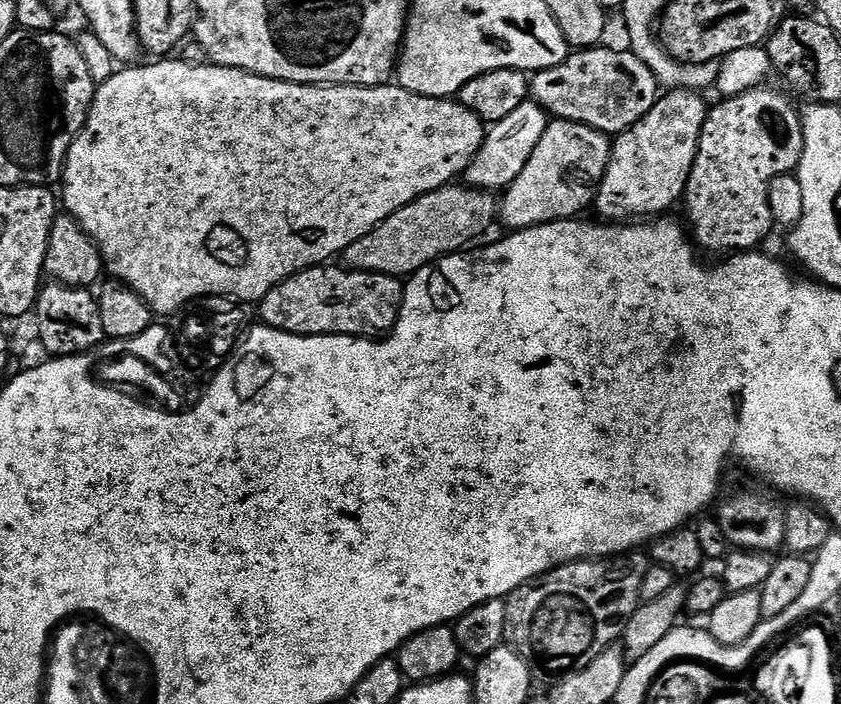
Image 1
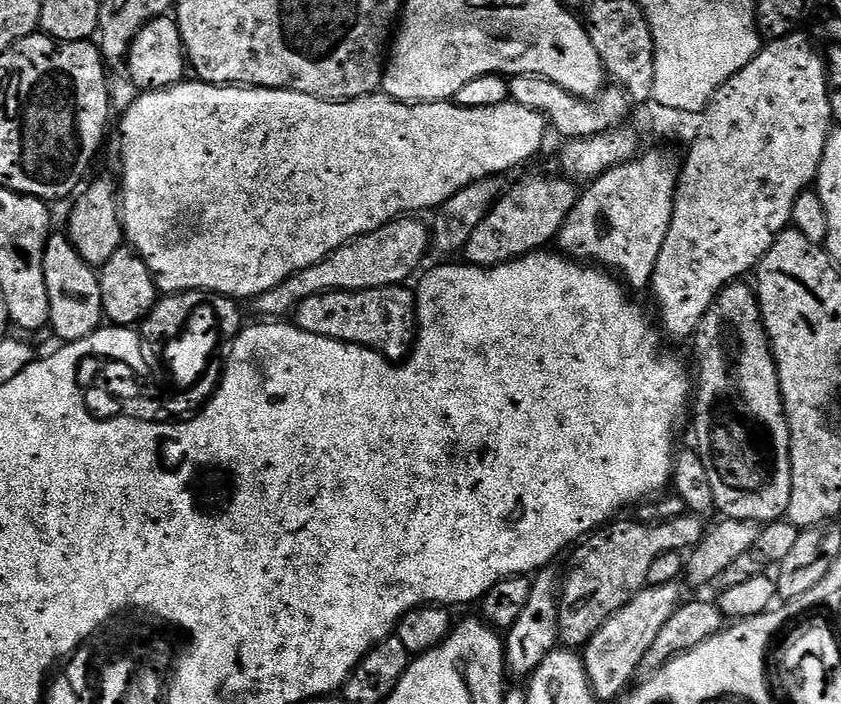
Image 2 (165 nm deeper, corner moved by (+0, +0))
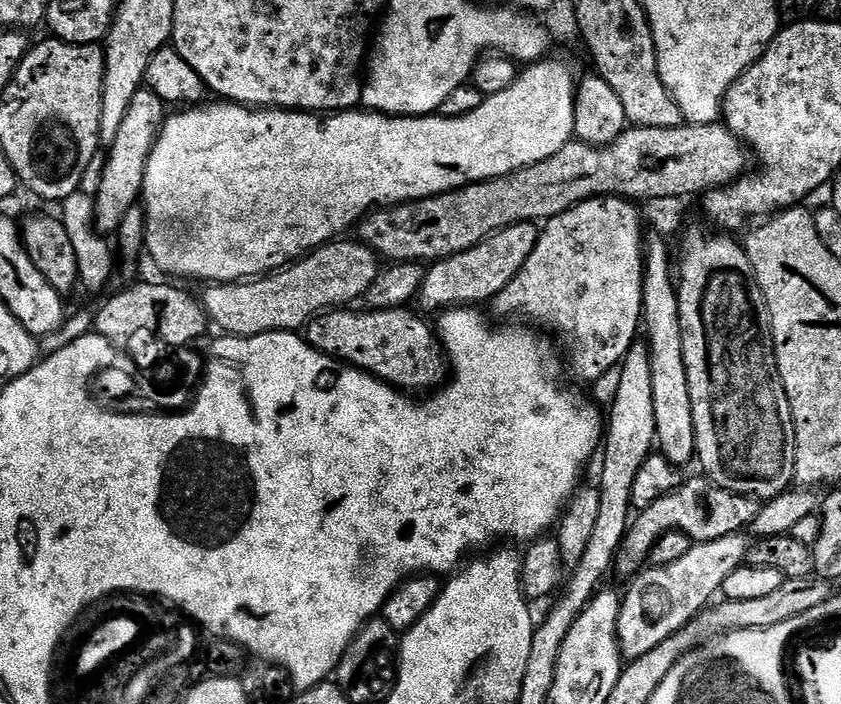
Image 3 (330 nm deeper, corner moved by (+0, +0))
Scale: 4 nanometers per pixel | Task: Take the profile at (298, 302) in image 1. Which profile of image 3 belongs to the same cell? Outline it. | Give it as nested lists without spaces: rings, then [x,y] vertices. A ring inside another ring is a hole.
[[[407,307],[348,311],[352,310],[329,310],[313,316],[306,325],[308,343],[335,360],[369,372],[408,394],[423,393],[420,392],[423,388],[435,389],[445,379],[446,357],[442,345],[433,329],[432,332],[428,329],[423,315],[415,316]]]

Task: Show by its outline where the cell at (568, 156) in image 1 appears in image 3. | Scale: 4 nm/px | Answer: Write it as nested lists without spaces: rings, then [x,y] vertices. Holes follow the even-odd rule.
[[[532,222],[511,224],[508,228],[501,228],[500,231],[493,232],[482,242],[478,242],[458,254],[448,256],[445,260],[435,261],[424,273],[418,304],[425,308],[425,310],[423,309],[425,313],[433,312],[433,314],[436,314],[441,310],[457,306],[480,306],[483,305],[483,300],[488,300],[488,302],[495,301],[496,295],[502,290],[506,290],[506,286],[510,286],[510,282],[516,277],[518,270],[522,270],[526,258],[530,258],[540,233],[541,229]]]

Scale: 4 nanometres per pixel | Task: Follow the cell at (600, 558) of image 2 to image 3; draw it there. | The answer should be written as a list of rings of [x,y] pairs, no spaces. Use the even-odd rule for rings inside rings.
[[[707,478],[699,479],[685,479],[673,492],[646,506],[637,515],[640,517],[631,521],[620,546],[620,553],[616,556],[614,568],[617,573],[620,571],[627,578],[635,577],[645,567],[648,551],[652,549],[656,539],[667,532],[684,532],[693,542],[701,544],[743,533],[744,528],[756,520],[761,505],[751,496],[739,496],[736,492],[719,488]]]

